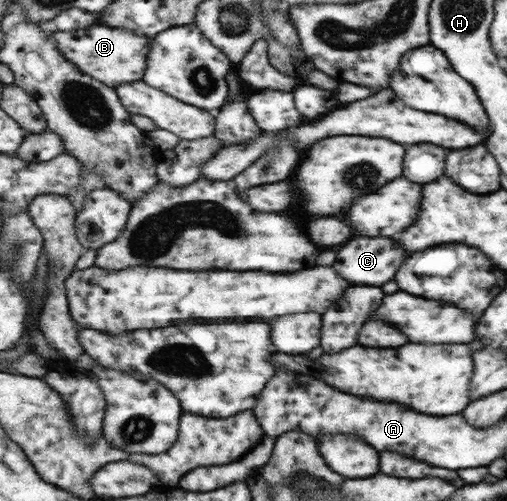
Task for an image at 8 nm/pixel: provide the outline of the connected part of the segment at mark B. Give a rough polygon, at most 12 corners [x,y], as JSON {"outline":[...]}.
{"outline":[[98,23],[51,36],[110,87],[141,81],[153,36]]}

